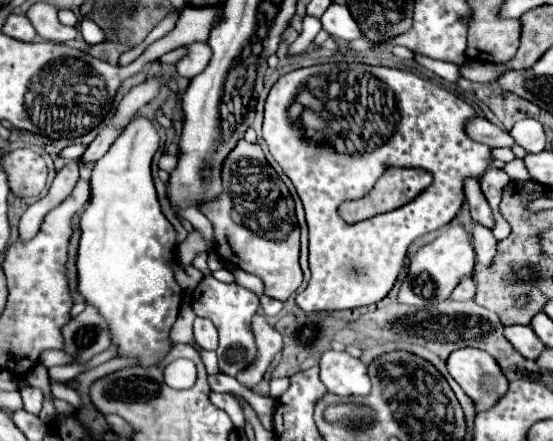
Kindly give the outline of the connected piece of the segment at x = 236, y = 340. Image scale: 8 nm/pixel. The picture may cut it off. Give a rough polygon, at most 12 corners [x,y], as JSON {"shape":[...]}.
{"shape":[[213,275],[193,289],[193,313],[219,331],[219,367],[235,377],[255,359],[259,297]]}

